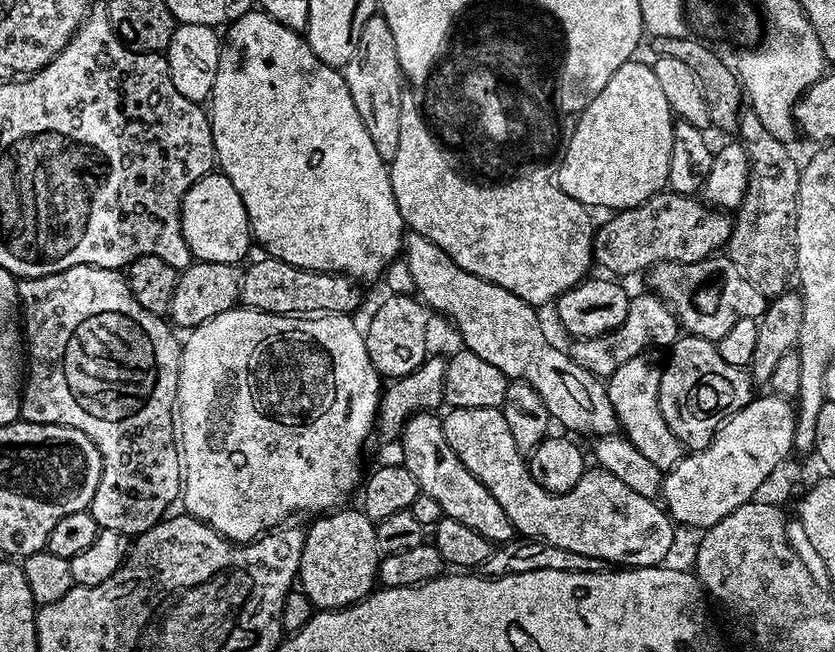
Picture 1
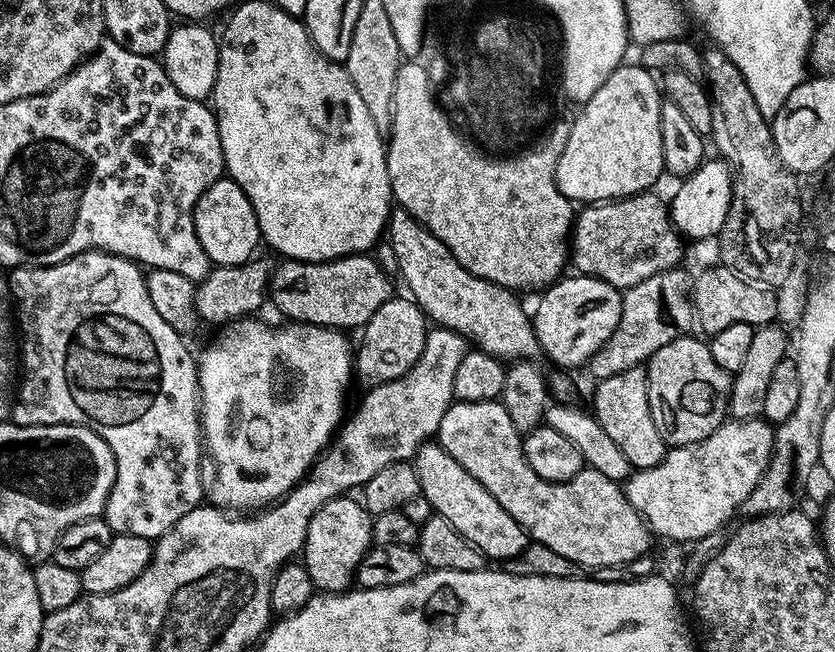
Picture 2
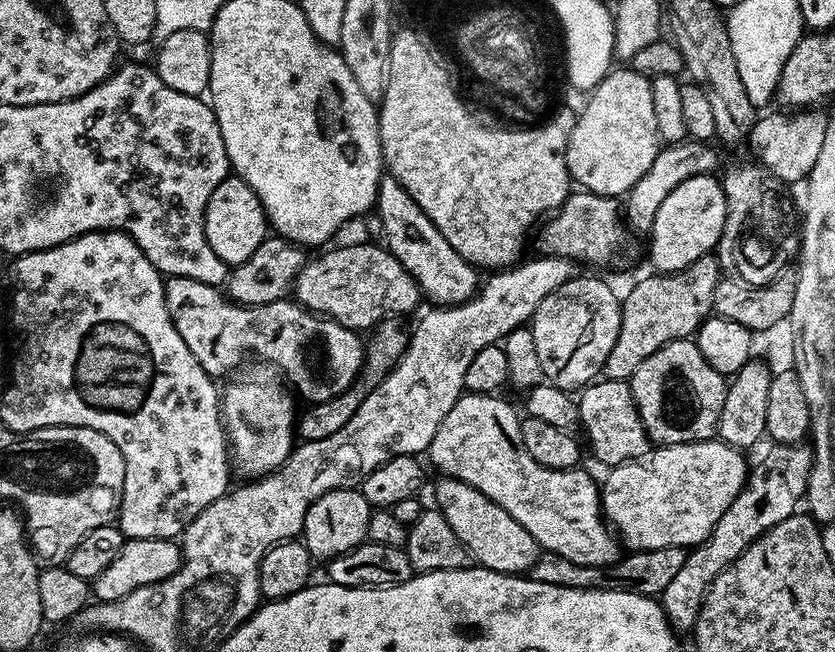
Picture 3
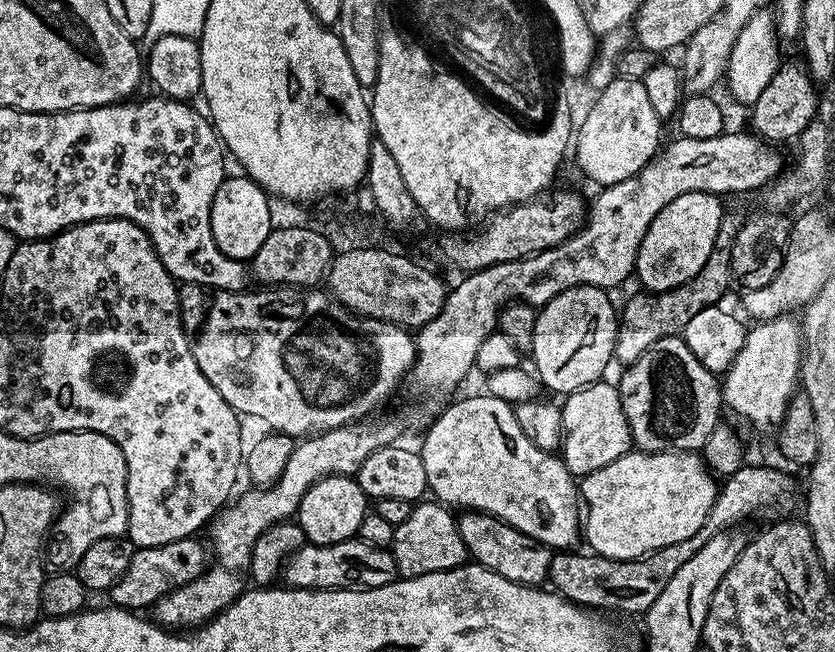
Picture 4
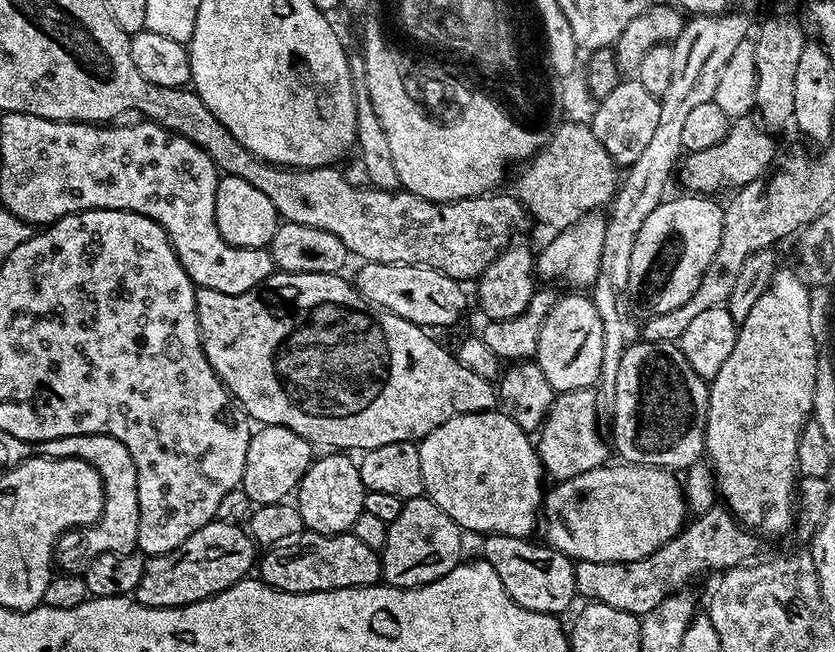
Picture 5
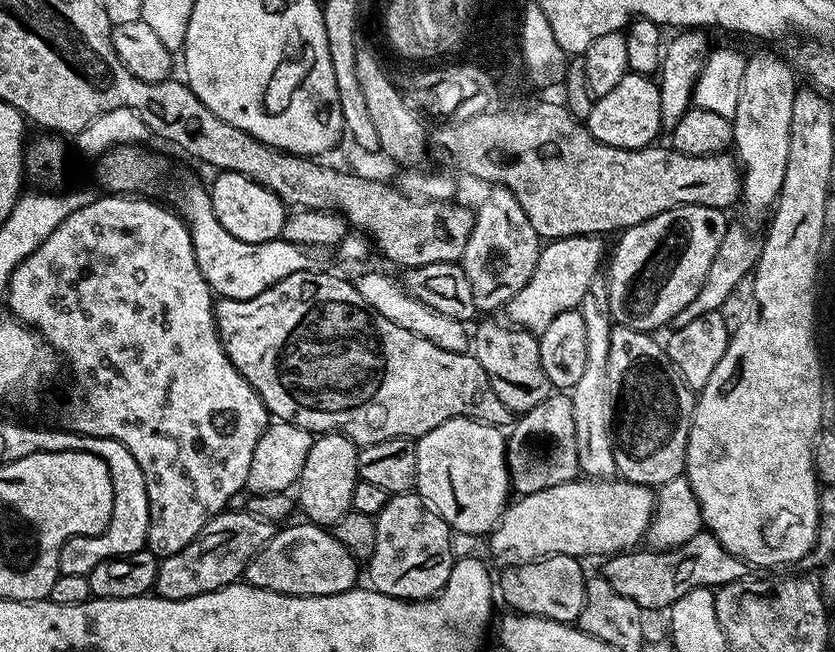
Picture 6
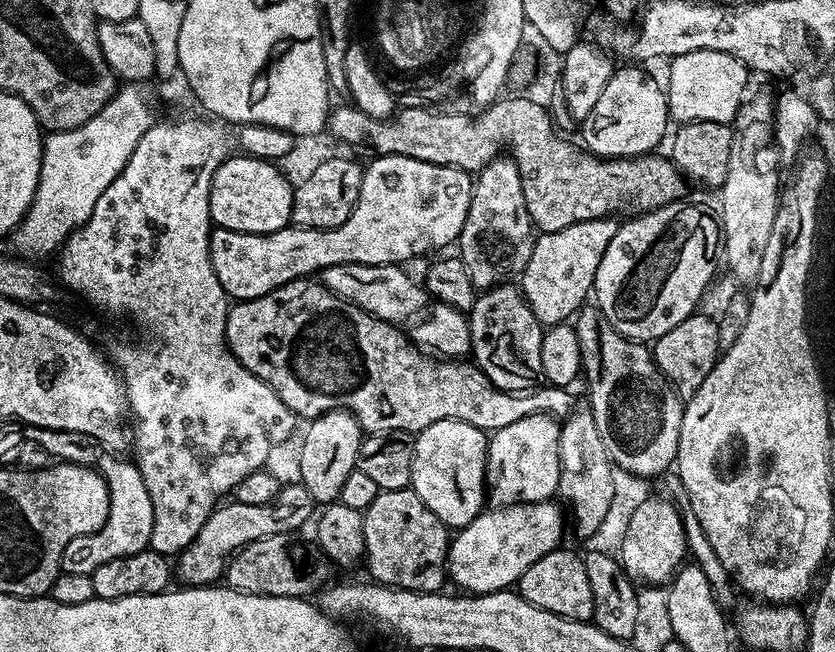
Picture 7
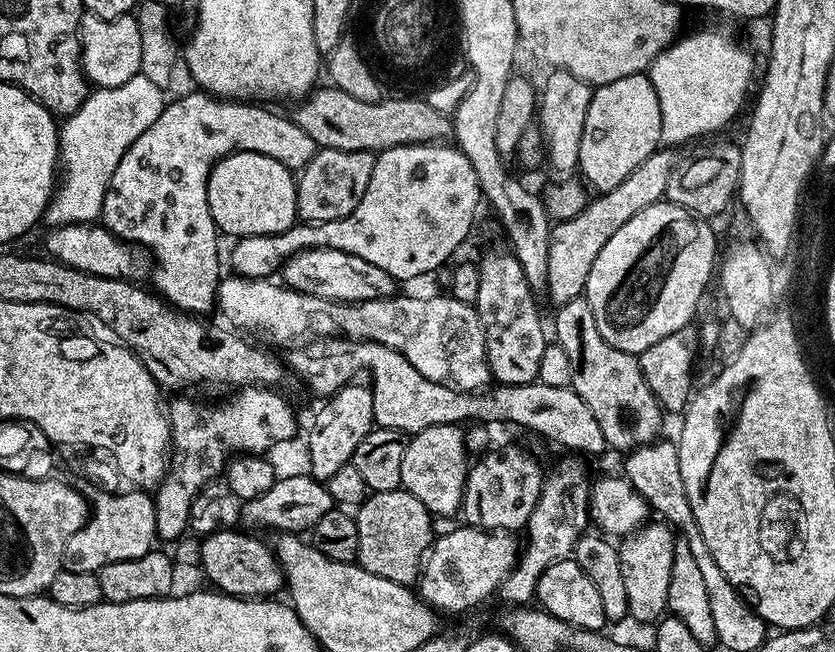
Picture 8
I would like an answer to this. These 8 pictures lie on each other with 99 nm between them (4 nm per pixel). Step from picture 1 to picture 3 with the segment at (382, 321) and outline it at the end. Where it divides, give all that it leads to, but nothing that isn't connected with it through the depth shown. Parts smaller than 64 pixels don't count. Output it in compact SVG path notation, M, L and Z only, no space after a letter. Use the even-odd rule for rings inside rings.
M397 317L386 319L377 324L371 333L371 340L365 347L364 365L356 376L355 382L340 395L332 396L325 404L311 405L305 413L301 413L297 421L296 434L301 441L317 441L328 438L350 422L359 406L385 380L390 369L400 360L400 356L408 347L408 332L402 326L403 321Z

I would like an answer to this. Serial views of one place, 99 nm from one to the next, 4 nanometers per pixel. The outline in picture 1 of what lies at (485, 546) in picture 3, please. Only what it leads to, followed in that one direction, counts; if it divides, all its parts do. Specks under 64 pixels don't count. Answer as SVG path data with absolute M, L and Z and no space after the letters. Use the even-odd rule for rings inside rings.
M432 410L415 412L404 423L403 433L398 441L404 447L402 463L410 474L414 474L414 482L418 482L421 492L430 494L442 506L445 516L462 522L462 526L470 526L470 530L478 530L482 538L486 538L493 546L509 543L513 539L514 529L510 518L506 518L506 510L494 502L494 494L466 470L466 466L454 454L450 442L446 442L444 421Z

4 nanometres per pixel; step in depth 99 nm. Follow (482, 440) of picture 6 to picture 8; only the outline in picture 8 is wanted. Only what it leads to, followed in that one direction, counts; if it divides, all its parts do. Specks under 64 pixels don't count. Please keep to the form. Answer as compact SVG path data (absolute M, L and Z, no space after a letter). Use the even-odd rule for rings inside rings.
M439 424L415 433L406 446L406 458L402 458L400 483L405 492L414 494L433 517L452 516L461 511L464 487L468 481L470 452L465 447L465 429L454 424Z

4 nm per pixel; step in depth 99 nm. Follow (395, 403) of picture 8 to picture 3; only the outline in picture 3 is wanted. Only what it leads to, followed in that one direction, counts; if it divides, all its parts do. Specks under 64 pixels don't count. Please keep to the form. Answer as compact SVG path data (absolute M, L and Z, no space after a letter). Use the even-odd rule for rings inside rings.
M181 276L165 279L164 297L166 310L178 334L182 334L182 342L186 342L190 354L198 358L198 366L202 366L202 370L206 370L210 377L221 378L220 376L226 375L227 372L234 371L247 356L261 356L284 371L283 379L291 385L299 399L301 396L302 399L308 400L306 402L318 405L327 403L332 396L340 395L350 388L364 365L366 344L363 339L360 341L361 333L357 329L342 326L327 316L317 316L315 312L297 304L295 299L285 298L270 302L266 306L246 308L228 299L217 285Z

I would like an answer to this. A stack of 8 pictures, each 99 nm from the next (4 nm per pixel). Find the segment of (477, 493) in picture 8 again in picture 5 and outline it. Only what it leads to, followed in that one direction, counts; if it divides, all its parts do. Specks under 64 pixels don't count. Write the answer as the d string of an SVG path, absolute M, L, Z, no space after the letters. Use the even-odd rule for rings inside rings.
M579 388L578 390L559 393L556 399L552 401L548 417L544 419L535 446L536 451L540 454L541 466L551 479L553 476L553 481L569 480L578 474L586 474L586 470L605 467L606 461L609 459L609 457L607 458L608 452L610 456L610 444L605 437L604 440L600 437L600 424L596 421L597 400L597 393L592 388Z

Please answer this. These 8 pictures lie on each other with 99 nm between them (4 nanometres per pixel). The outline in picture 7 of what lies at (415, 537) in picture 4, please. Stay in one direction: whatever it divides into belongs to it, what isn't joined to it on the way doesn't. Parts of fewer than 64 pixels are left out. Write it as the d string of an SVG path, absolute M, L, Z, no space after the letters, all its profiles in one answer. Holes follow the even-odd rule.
M411 487L380 491L364 512L366 565L373 581L387 588L439 592L446 584L449 529L428 509Z

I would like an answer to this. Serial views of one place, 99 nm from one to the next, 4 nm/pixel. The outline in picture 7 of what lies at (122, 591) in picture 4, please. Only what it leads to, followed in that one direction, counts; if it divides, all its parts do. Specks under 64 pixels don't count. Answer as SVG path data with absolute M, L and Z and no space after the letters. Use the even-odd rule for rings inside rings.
M285 484L281 487L279 494L269 502L262 506L246 506L245 504L237 504L235 502L224 502L217 507L216 511L210 514L210 518L206 522L206 526L202 526L202 530L198 530L198 534L194 538L194 542L190 542L190 546L186 546L184 551L179 553L178 559L174 564L174 576L181 585L189 588L206 588L217 583L216 580L225 575L228 570L228 562L250 542L258 542L262 538L270 538L274 534L296 534L304 523L311 521L314 516L314 501L310 490L306 490L304 485Z

